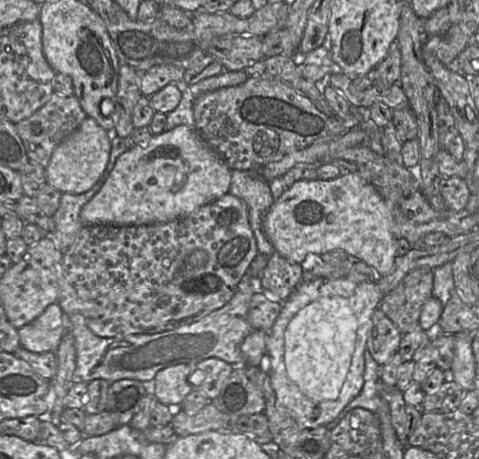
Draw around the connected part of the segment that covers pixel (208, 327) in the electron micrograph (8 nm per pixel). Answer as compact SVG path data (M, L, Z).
M245 274L240 280L230 301L222 308L215 310L191 324L154 334L133 334L127 336L100 337L87 326L84 316L78 312L67 315L66 328L69 328L75 339L76 368L75 380L89 383L95 379L104 379L113 383L121 379L134 379L151 384L158 371L176 364L196 364L207 358L219 358L234 367L247 365L241 351L243 340L254 330L248 317L250 301L254 293L261 291L261 280Z

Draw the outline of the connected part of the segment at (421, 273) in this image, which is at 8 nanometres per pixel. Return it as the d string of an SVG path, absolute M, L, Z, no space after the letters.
M420 267L407 274L398 286L383 297L380 309L402 335L419 324L421 310L432 297L434 270Z

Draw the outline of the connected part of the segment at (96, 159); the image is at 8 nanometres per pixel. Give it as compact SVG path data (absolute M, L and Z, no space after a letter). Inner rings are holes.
M87 117L53 151L50 162L45 168L46 183L61 193L85 193L104 173L109 162L110 151L110 135L93 118Z

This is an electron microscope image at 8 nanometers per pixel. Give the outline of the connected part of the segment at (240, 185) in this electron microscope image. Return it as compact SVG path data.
M233 169L231 174L229 193L247 204L250 227L258 252L270 256L276 251L263 229L264 217L274 202L270 184L262 176L261 169Z

